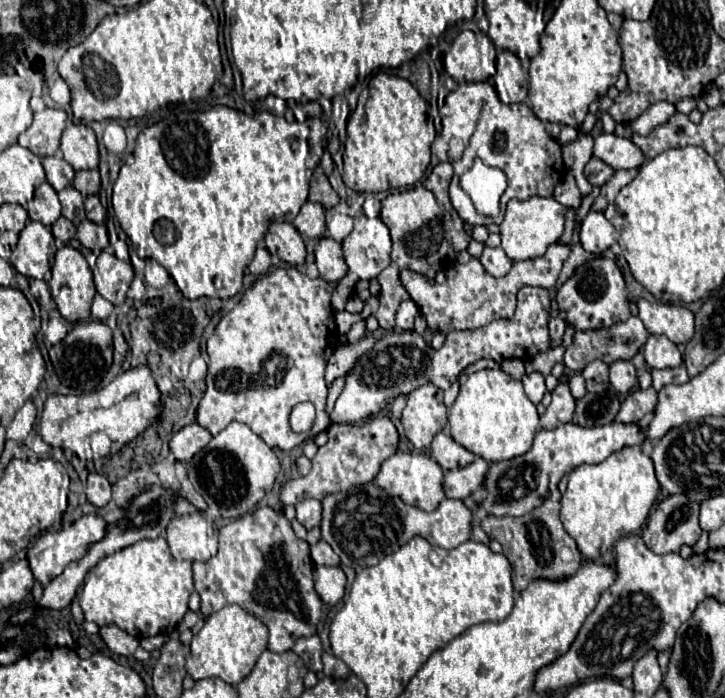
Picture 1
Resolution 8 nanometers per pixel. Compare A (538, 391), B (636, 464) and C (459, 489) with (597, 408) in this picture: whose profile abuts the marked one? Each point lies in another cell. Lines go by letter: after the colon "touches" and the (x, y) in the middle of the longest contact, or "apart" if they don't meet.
A: apart
B: apart
C: apart

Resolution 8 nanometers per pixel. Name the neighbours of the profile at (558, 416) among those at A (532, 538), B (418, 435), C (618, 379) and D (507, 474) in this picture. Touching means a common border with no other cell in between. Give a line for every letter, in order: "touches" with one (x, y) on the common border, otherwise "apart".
A: apart
B: apart
C: apart
D: touches (557, 426)

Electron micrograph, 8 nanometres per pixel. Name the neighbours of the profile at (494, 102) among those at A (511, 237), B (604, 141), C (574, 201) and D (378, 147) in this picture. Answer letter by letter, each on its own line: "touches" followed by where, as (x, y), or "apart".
A: touches (527, 198)
B: apart
C: touches (558, 183)
D: touches (434, 127)

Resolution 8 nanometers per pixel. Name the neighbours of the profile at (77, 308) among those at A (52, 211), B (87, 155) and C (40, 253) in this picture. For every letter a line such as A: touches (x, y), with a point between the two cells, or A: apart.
A: apart
B: apart
C: touches (51, 263)

